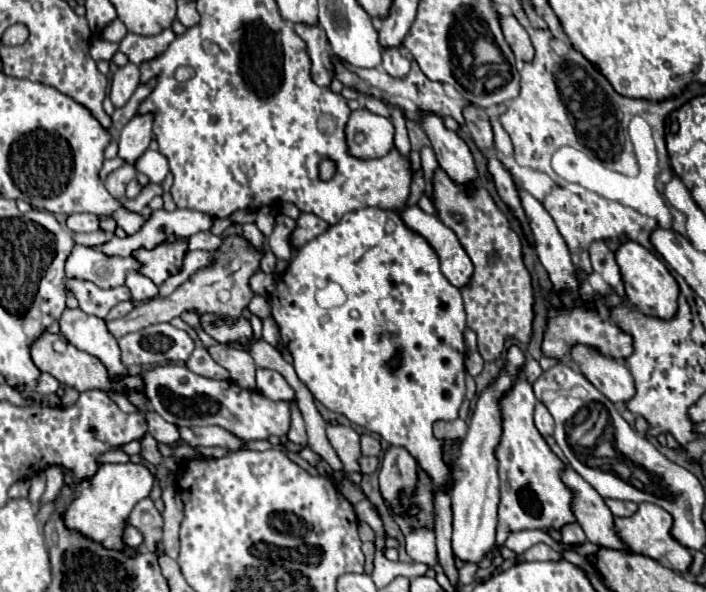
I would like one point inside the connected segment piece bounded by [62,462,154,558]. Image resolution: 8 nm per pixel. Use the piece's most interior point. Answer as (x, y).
(101, 505)

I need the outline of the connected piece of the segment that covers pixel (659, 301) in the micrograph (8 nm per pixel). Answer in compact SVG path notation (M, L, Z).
M624 242L620 250L616 252L616 262L622 270L622 278L624 278L630 304L636 306L646 316L654 316L660 320L672 320L678 310L680 288L674 276L670 274L670 270L666 268L666 264L658 256L654 256L650 250L636 246L636 242Z

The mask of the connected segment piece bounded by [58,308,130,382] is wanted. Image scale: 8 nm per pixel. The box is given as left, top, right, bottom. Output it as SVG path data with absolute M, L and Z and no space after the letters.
M66 308L58 320L60 334L78 350L96 356L108 370L110 378L118 382L130 376L130 368L120 360L118 340L106 328L106 322L98 316L90 316L80 308Z

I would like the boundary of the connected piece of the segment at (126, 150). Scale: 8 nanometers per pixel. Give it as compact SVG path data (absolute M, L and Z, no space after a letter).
M136 114L132 116L132 120L128 120L128 124L122 128L118 136L120 158L134 164L144 154L152 140L152 120L154 114Z

